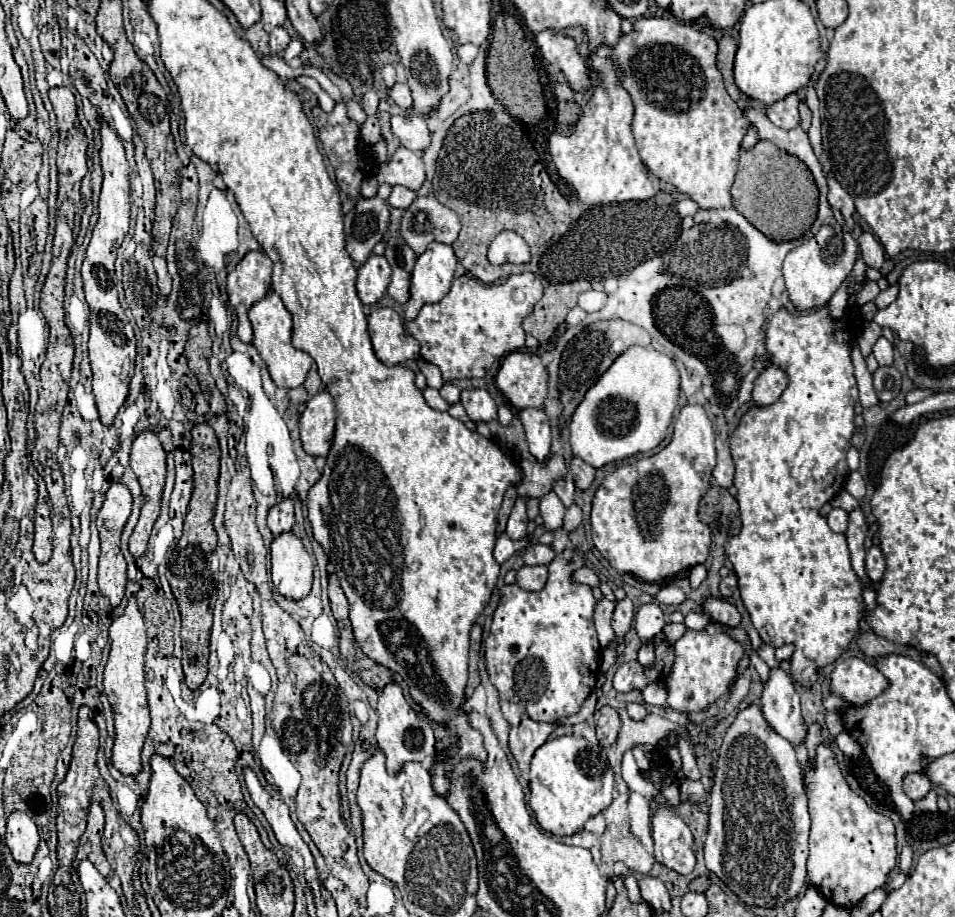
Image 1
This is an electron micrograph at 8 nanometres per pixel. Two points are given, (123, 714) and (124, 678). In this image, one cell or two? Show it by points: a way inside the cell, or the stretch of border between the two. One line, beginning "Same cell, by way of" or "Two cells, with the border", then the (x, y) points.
Same cell, by way of (124, 695)

